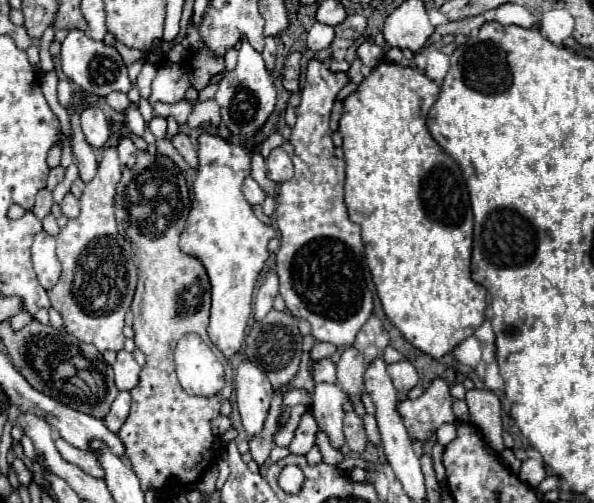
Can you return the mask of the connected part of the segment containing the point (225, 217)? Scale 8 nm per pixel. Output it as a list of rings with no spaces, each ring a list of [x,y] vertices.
[[[204,132],[198,138],[198,172],[194,180],[194,200],[180,248],[200,258],[212,284],[212,310],[208,336],[212,344],[230,358],[244,342],[248,318],[252,314],[252,292],[270,252],[268,242],[276,236],[274,226],[260,222],[242,194],[242,180],[250,174],[250,152],[218,136]]]

